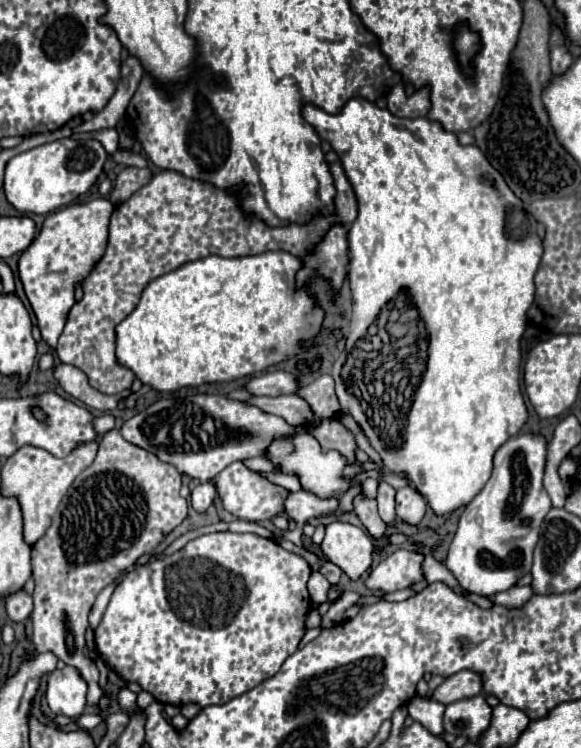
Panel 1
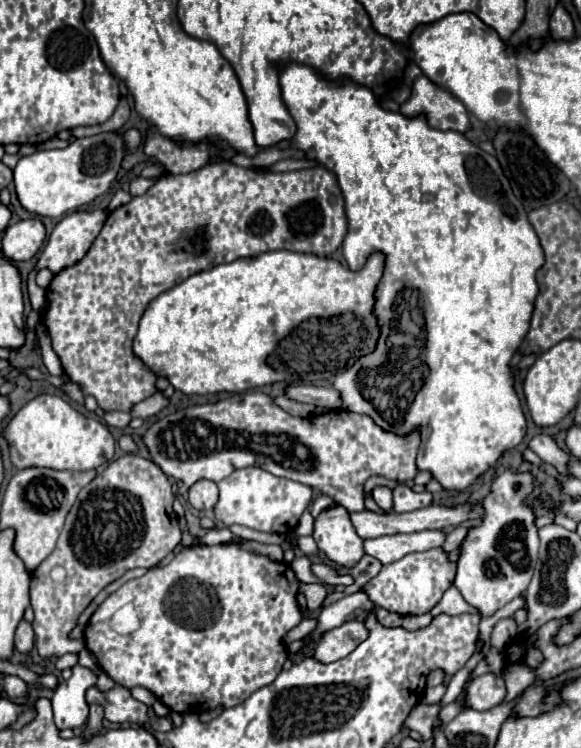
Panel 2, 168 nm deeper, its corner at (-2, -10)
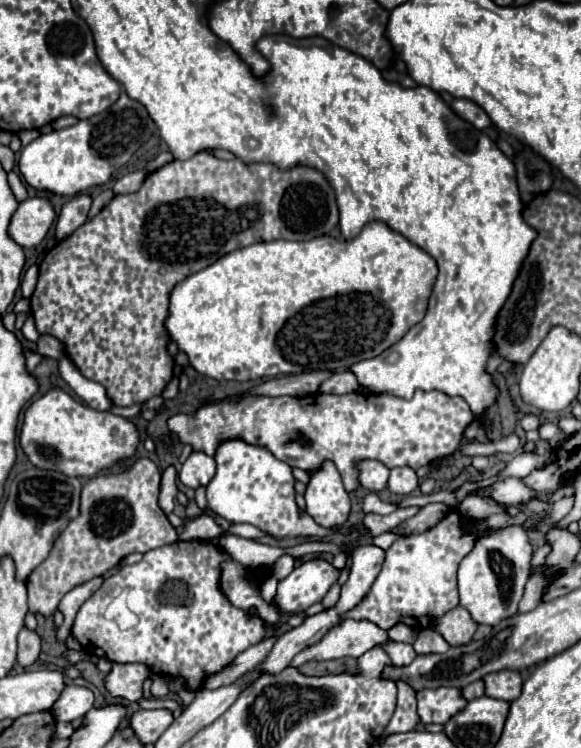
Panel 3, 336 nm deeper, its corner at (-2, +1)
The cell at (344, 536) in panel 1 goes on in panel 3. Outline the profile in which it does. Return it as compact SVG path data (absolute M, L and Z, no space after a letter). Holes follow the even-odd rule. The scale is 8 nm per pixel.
M326 460L308 476L310 482L304 492L306 512L324 528L342 526L350 512L350 498L336 466Z

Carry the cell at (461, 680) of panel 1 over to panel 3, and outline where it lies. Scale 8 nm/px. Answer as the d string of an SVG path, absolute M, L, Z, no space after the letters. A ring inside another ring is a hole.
M516 670L492 672L484 678L484 682L486 682L486 696L490 698L512 702L522 694L522 676Z

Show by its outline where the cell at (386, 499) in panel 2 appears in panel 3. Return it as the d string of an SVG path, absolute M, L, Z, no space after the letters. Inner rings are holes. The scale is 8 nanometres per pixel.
M360 460L356 464L356 470L360 472L358 474L360 486L364 486L364 488L368 488L372 492L378 492L378 490L386 488L390 470L384 464L380 464L378 460Z

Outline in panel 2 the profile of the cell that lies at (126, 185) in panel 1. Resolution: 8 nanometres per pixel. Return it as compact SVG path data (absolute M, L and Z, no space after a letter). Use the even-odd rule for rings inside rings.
M136 177L134 181L130 181L130 189L128 189L128 193L132 195L132 197L136 197L136 195L144 195L154 183L156 183L158 179L156 177L152 177L152 179L144 179L144 177Z

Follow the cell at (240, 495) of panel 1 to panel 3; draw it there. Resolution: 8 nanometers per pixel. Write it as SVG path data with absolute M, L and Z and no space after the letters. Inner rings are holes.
M240 438L222 440L214 454L216 474L206 486L208 508L226 518L232 524L248 522L268 536L282 540L292 536L326 536L330 534L326 528L316 524L312 516L302 512L296 504L294 494L294 476L292 468L278 460L268 448L248 444Z

